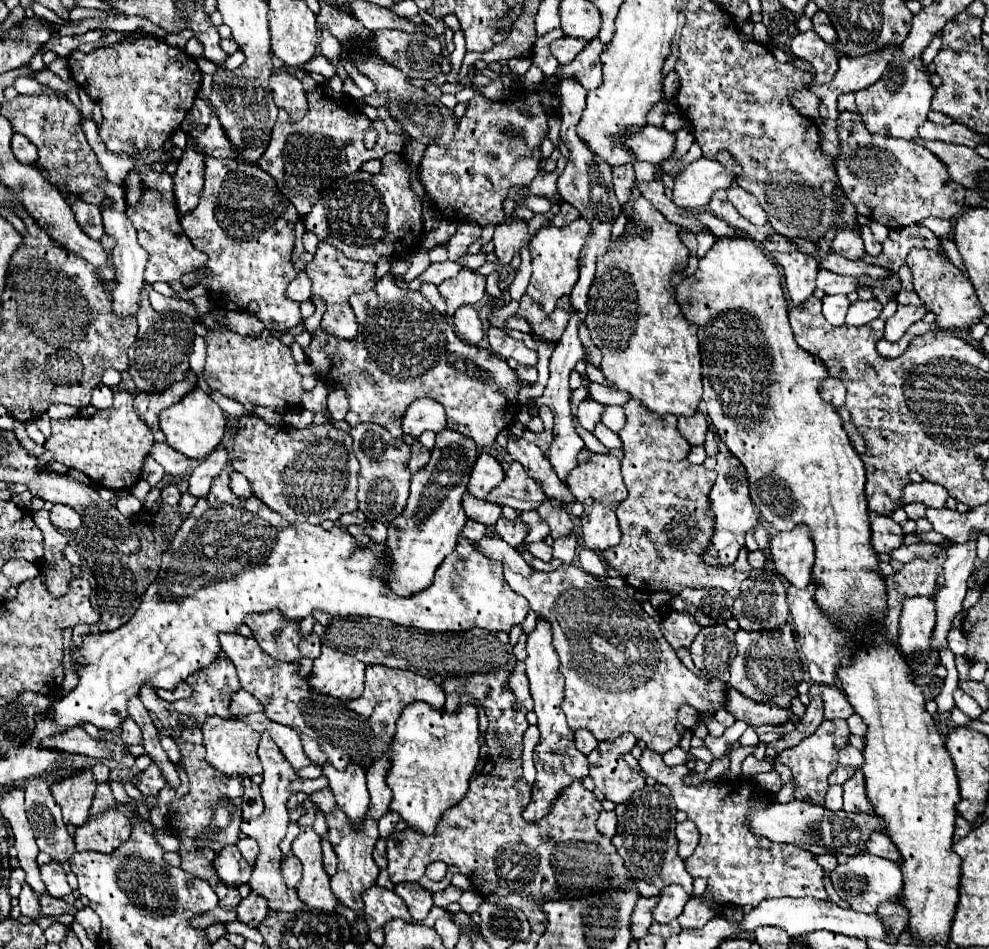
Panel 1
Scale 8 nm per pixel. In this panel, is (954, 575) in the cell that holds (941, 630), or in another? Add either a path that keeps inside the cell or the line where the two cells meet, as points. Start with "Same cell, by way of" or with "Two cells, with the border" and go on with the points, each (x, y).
Same cell, by way of (948, 603)

